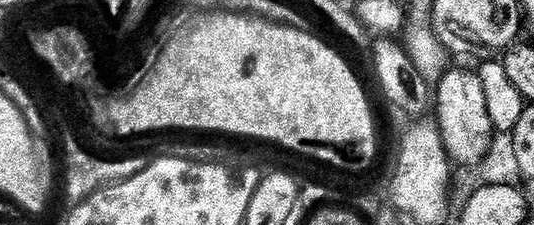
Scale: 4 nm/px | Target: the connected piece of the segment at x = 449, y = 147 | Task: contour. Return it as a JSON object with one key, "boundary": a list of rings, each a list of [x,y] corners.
{"boundary":[[[455,68],[447,72],[439,80],[439,131],[442,145],[448,157],[456,164],[479,164],[486,161],[487,153],[492,151],[491,139],[497,136],[493,122],[489,118],[489,106],[485,98],[485,86],[481,82],[478,71],[467,68]]]}

